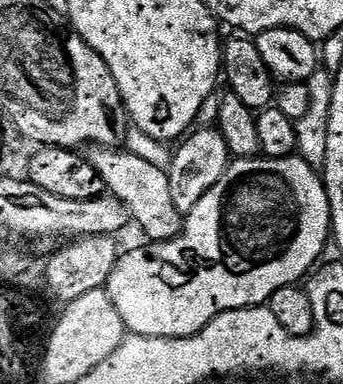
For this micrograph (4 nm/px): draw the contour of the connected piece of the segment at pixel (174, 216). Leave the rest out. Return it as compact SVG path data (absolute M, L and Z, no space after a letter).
M92 147L87 157L101 177L106 191L130 210L132 221L139 224L148 241L159 243L182 235L185 216L173 203L169 176L164 169L126 150Z

